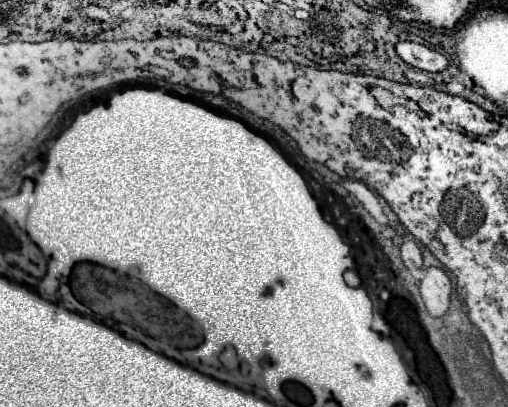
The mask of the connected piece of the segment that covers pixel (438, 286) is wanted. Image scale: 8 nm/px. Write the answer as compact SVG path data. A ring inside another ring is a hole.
M429 268L427 276L421 280L421 296L431 316L445 316L451 298L451 280L441 268Z

